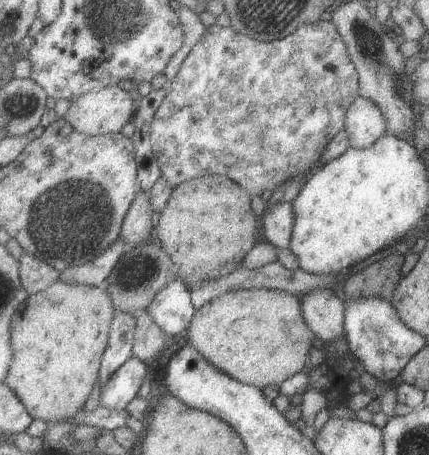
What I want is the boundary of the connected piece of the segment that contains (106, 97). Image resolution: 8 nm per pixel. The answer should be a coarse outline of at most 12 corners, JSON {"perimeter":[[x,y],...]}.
{"perimeter":[[108,86],[72,101],[63,118],[89,136],[132,122],[137,103]]}

